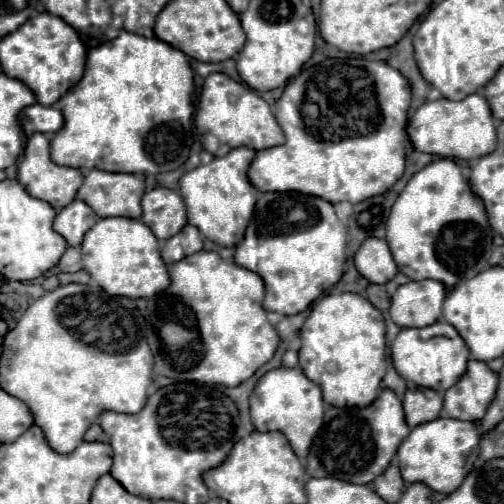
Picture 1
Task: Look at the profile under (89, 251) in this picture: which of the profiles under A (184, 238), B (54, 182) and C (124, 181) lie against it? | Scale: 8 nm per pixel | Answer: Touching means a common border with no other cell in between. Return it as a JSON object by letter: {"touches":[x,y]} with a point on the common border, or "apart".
{"A":{"touches":[161,255]},"B":"apart","C":{"touches":[120,216]}}

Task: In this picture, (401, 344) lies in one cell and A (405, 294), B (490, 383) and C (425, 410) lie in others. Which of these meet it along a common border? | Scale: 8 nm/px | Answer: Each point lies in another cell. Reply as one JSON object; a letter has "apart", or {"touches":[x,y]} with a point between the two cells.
{"A":{"touches":[421,327]},"B":{"touches":[459,377]},"C":{"touches":[427,387]}}

